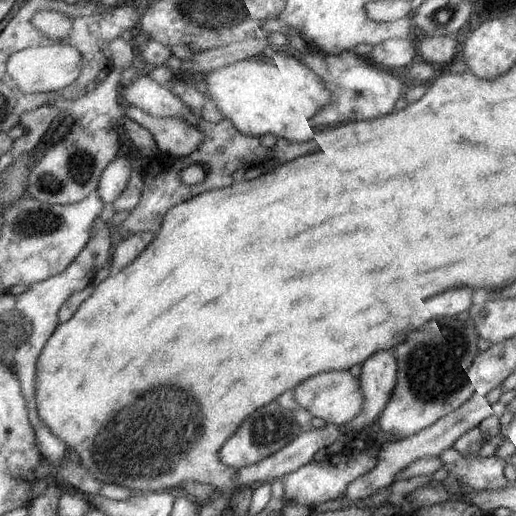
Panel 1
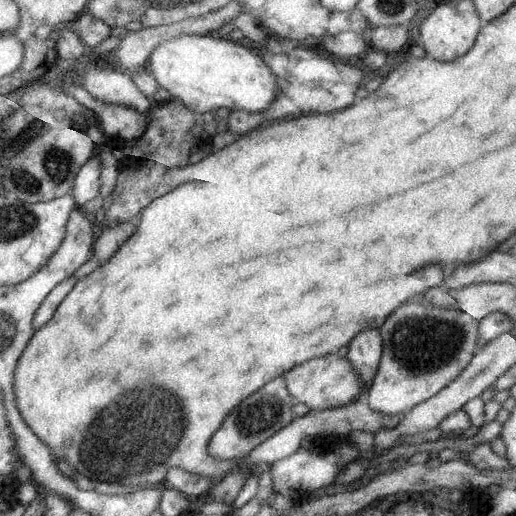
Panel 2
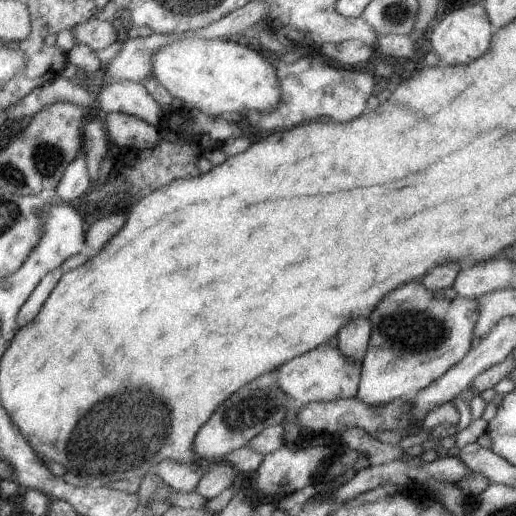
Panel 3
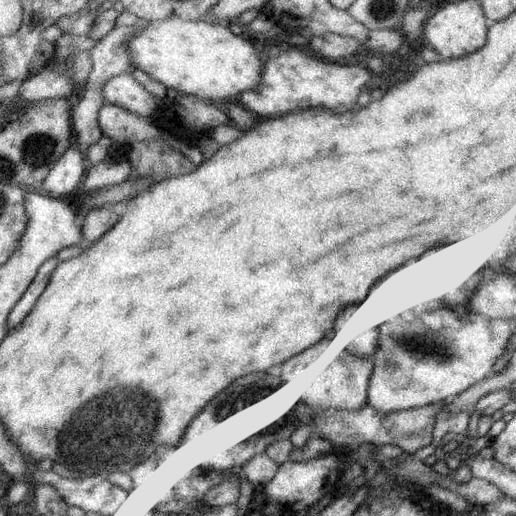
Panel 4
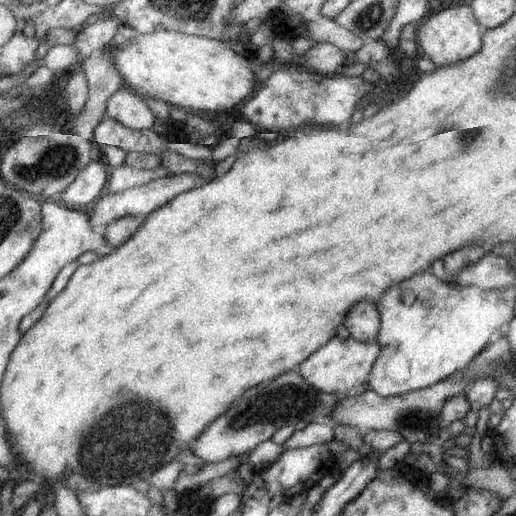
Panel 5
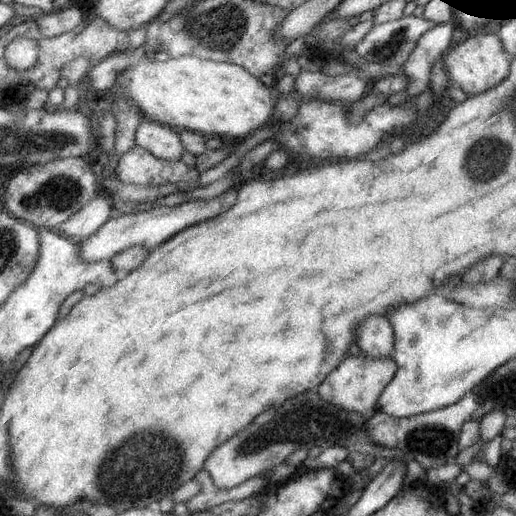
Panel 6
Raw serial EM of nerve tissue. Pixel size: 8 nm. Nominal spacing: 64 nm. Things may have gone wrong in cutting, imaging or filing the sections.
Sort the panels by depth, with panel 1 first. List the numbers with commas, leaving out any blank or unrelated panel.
1, 2, 3, 4, 5, 6

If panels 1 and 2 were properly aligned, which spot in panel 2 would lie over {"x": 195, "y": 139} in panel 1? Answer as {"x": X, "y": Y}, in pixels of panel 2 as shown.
{"x": 145, "y": 120}

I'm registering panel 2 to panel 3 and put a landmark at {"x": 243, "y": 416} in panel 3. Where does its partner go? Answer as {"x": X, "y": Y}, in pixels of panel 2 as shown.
{"x": 255, "y": 422}

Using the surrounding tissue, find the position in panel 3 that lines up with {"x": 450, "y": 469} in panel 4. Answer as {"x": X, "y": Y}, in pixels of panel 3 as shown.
{"x": 443, "y": 460}

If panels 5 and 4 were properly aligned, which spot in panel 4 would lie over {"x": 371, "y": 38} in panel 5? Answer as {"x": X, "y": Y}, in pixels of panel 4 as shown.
{"x": 377, "y": 30}

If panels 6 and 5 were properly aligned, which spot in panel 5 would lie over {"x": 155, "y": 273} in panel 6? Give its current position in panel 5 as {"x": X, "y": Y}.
{"x": 153, "y": 243}

